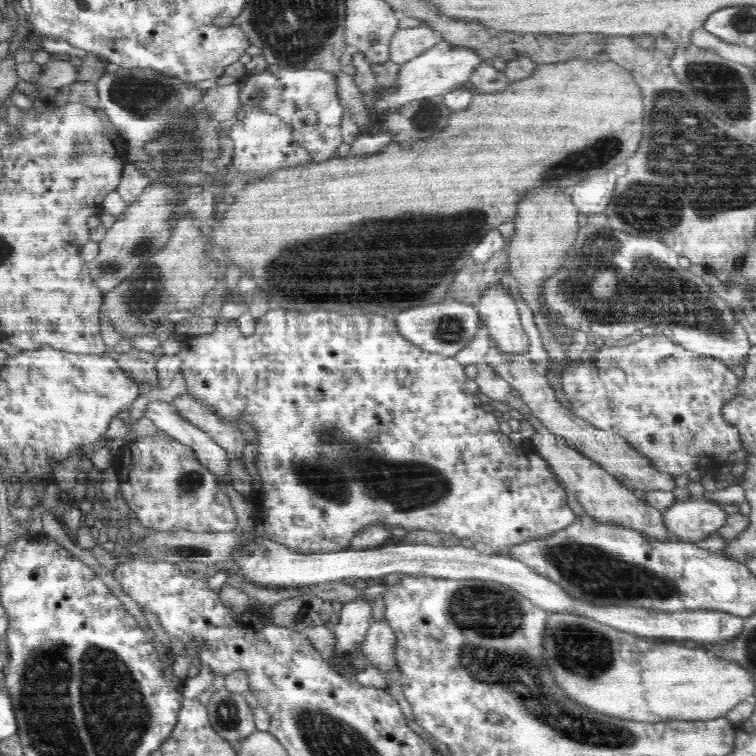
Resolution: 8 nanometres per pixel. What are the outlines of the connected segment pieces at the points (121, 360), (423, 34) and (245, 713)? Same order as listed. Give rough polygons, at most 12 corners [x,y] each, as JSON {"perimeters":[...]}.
{"perimeters":[[[130,350],[115,361],[137,383],[161,385],[161,353]],[[426,24],[398,29],[390,60],[402,65],[442,41]],[[213,691],[212,728],[233,746],[257,730],[244,694]]]}

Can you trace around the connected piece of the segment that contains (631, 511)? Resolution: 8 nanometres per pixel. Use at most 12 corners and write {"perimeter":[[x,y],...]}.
{"perimeter":[[541,429],[531,439],[590,519],[676,540],[656,507]]}

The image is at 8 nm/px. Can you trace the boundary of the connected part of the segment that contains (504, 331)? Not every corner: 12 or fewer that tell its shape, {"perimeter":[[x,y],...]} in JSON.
{"perimeter":[[491,283],[474,304],[503,354],[527,354],[515,298]]}

